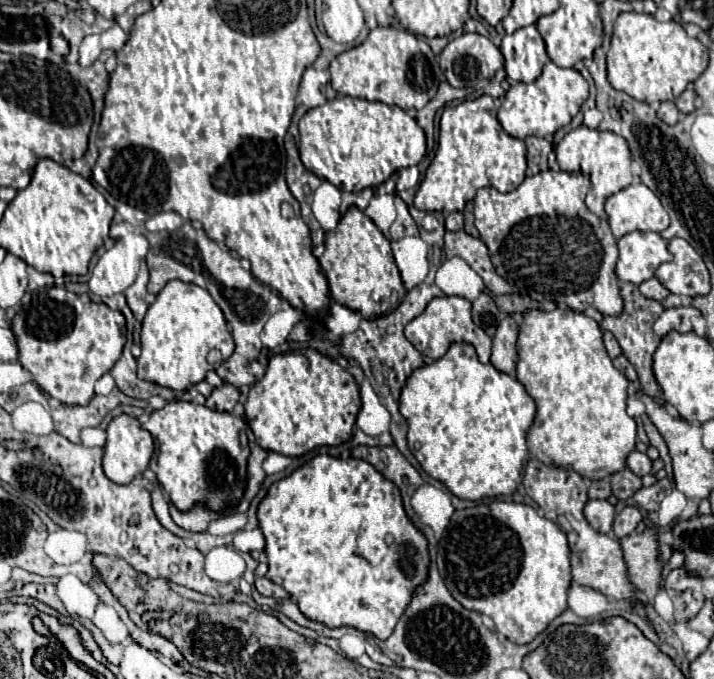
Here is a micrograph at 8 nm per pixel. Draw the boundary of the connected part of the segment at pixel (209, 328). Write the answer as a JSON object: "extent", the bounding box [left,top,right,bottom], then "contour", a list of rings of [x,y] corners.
{"extent":[137,280,235,390],"contour":[[[181,280],[167,282],[143,318],[141,356],[137,360],[139,376],[171,390],[187,390],[189,386],[205,380],[209,370],[215,370],[215,366],[207,362],[207,352],[211,348],[219,348],[223,360],[227,360],[235,350],[235,342],[221,308],[205,288],[185,284]]]}

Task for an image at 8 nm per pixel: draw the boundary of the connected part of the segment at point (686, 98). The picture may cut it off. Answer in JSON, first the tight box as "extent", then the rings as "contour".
{"extent":[675,86,695,114],"contour":[[[691,86],[675,100],[675,106],[677,106],[683,114],[691,114],[691,112],[695,110],[695,92],[693,92]]]}

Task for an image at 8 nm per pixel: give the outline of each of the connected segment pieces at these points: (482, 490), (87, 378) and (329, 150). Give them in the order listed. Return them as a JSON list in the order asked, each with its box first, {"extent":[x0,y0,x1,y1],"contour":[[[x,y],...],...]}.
[{"extent":[399,344,537,502],"contour":[[[451,344],[441,360],[415,370],[403,388],[399,410],[409,424],[407,442],[411,454],[433,480],[443,482],[457,498],[479,502],[483,498],[511,496],[521,486],[521,470],[529,462],[527,434],[537,406],[515,376],[499,372],[493,364],[481,364],[471,344]]]},{"extent":[11,286,125,404],"contour":[[[55,286],[45,294],[33,298],[33,306],[29,312],[21,310],[19,314],[15,314],[11,330],[17,340],[21,366],[31,372],[33,382],[37,382],[37,386],[45,394],[59,400],[61,404],[89,402],[95,396],[95,382],[115,366],[125,346],[125,316],[119,310],[111,310],[107,304],[85,304],[81,298],[77,298],[77,294]]]},{"extent":[299,96,427,192],"contour":[[[337,96],[335,100],[329,100],[323,106],[311,108],[305,114],[305,120],[301,118],[299,122],[299,134],[301,134],[299,152],[305,168],[315,176],[335,184],[339,190],[349,190],[349,192],[359,192],[363,188],[377,188],[399,168],[409,168],[419,164],[427,148],[425,132],[421,130],[417,120],[411,118],[405,110],[397,106],[387,106],[383,102],[369,102],[351,96]]]}]

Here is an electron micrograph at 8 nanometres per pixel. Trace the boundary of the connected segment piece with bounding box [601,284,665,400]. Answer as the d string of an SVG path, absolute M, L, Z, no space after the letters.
M623 284L621 286L621 298L623 298L623 312L619 316L603 316L603 322L601 326L609 332L615 334L615 338L619 340L621 344L621 350L623 350L623 356L633 364L633 368L637 370L637 376L639 376L639 382L641 382L641 388L645 394L661 400L659 396L659 386L657 386L657 380L655 380L655 374L653 374L653 354L659 346L659 338L655 342L655 334L653 334L653 322L657 320L657 316L665 310L661 302L657 300L649 300L645 296L641 296L639 292L639 286L637 284Z

